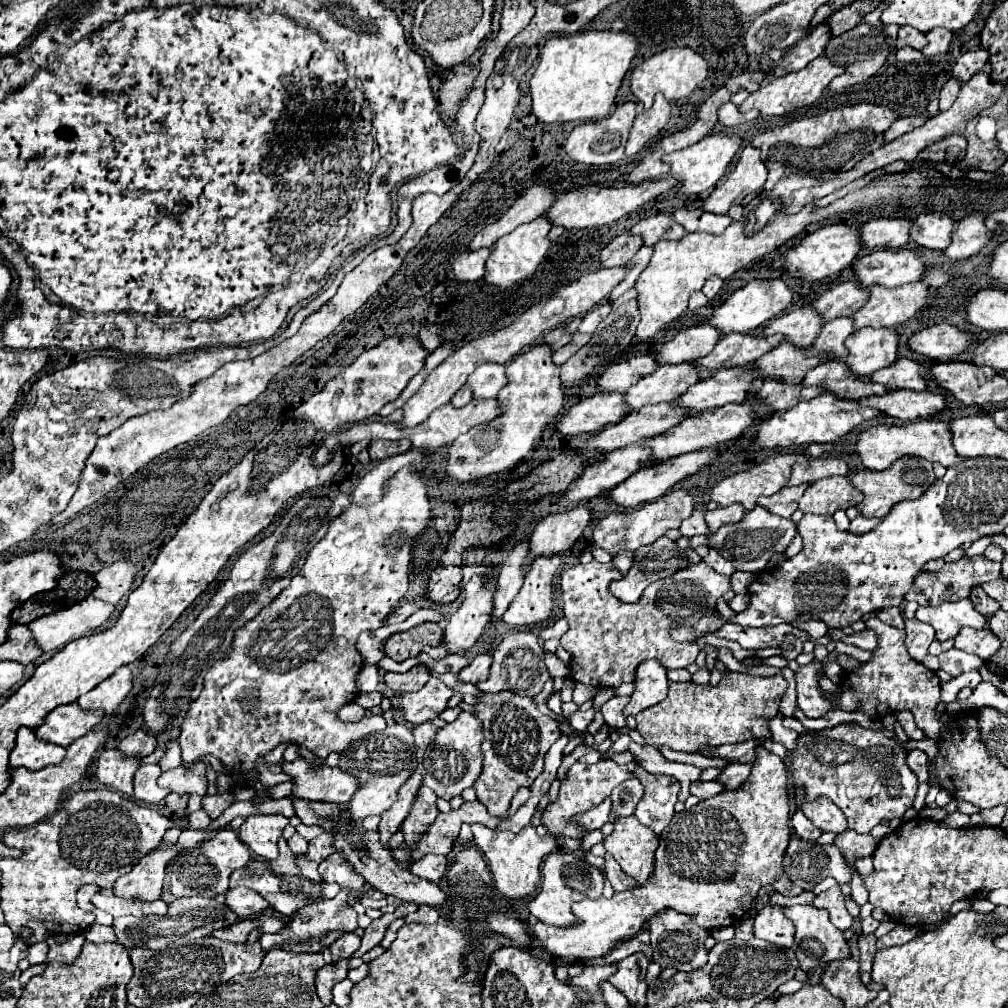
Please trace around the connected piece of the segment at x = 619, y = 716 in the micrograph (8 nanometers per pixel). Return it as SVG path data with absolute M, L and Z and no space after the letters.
M613 697L609 699L603 707L601 707L601 713L605 717L605 723L613 729L623 729L627 725L625 721L625 715L623 715L623 709L625 705L629 703L629 697Z

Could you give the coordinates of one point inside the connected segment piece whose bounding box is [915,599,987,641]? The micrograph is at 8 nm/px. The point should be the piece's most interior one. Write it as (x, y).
(947, 619)

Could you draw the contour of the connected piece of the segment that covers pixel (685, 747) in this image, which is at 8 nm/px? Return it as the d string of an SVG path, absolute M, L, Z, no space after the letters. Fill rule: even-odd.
M729 671L719 685L695 685L671 683L669 695L663 703L657 703L637 715L637 731L645 737L647 745L669 747L673 751L697 753L701 747L719 747L725 743L741 743L747 739L761 739L767 743L767 751L775 753L783 761L787 759L787 749L771 739L767 719L779 713L779 701L787 689L787 681L781 675L761 677L749 673Z

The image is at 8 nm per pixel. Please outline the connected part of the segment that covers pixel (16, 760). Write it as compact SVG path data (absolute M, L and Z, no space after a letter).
M21 727L19 735L17 735L17 745L15 751L11 751L11 767L25 767L29 771L47 767L47 765L55 765L63 759L65 749L55 745L55 743L45 743L43 739L37 739L37 735L27 729Z

